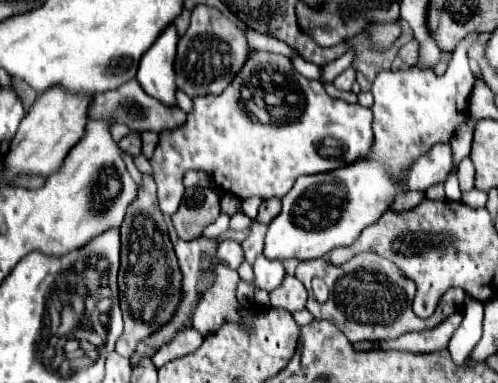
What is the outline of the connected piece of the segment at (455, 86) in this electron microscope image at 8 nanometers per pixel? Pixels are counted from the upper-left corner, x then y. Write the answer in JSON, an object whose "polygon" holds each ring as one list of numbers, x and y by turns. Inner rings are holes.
{"polygon":[[470,34,462,40,452,56,452,62,444,76,436,76,432,70,382,70,372,82,374,94,374,154,356,162,350,168,302,176,282,198,280,214,268,224,264,240,264,256,268,260,312,260,322,258,330,250,350,246,364,228,374,224,386,206,402,194,394,186,394,170,402,170,406,162,414,162,418,154,426,154,436,142,450,142,462,122,468,116,468,96,474,86,474,76,468,66,466,50,478,36],[338,186,346,190,344,198,338,198]]}

